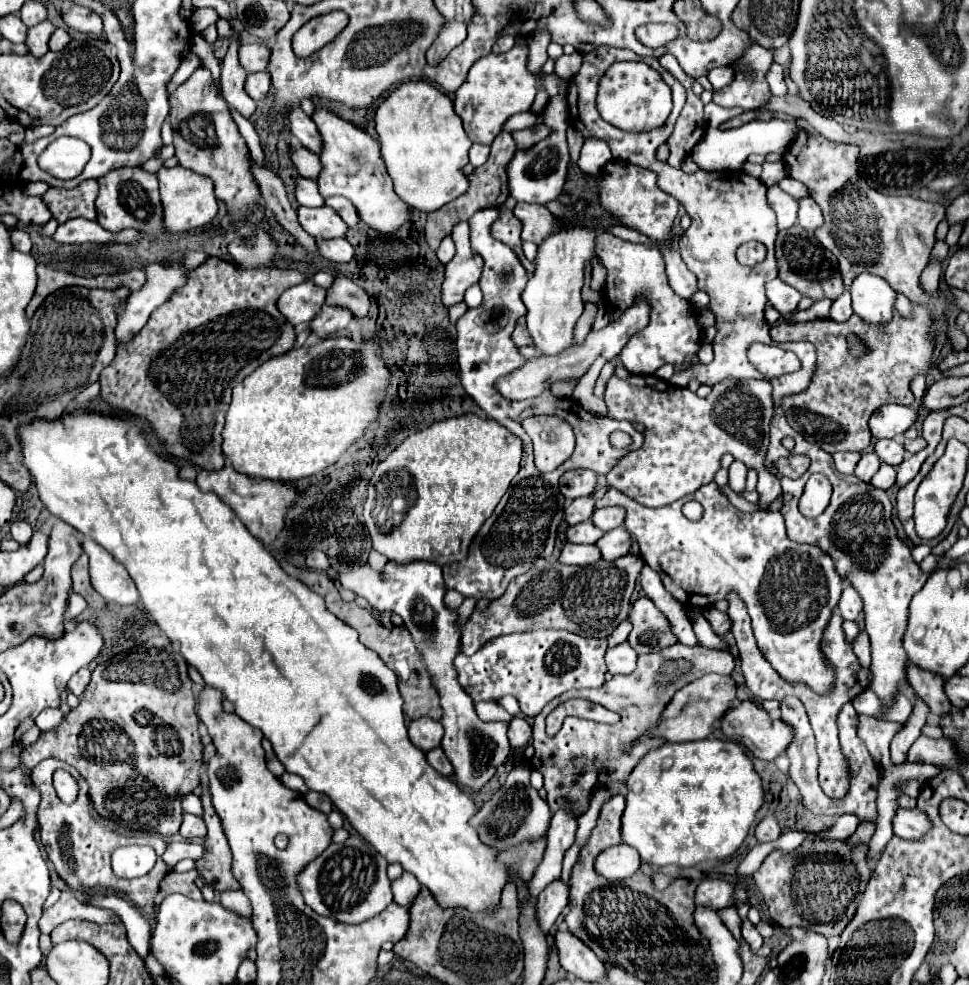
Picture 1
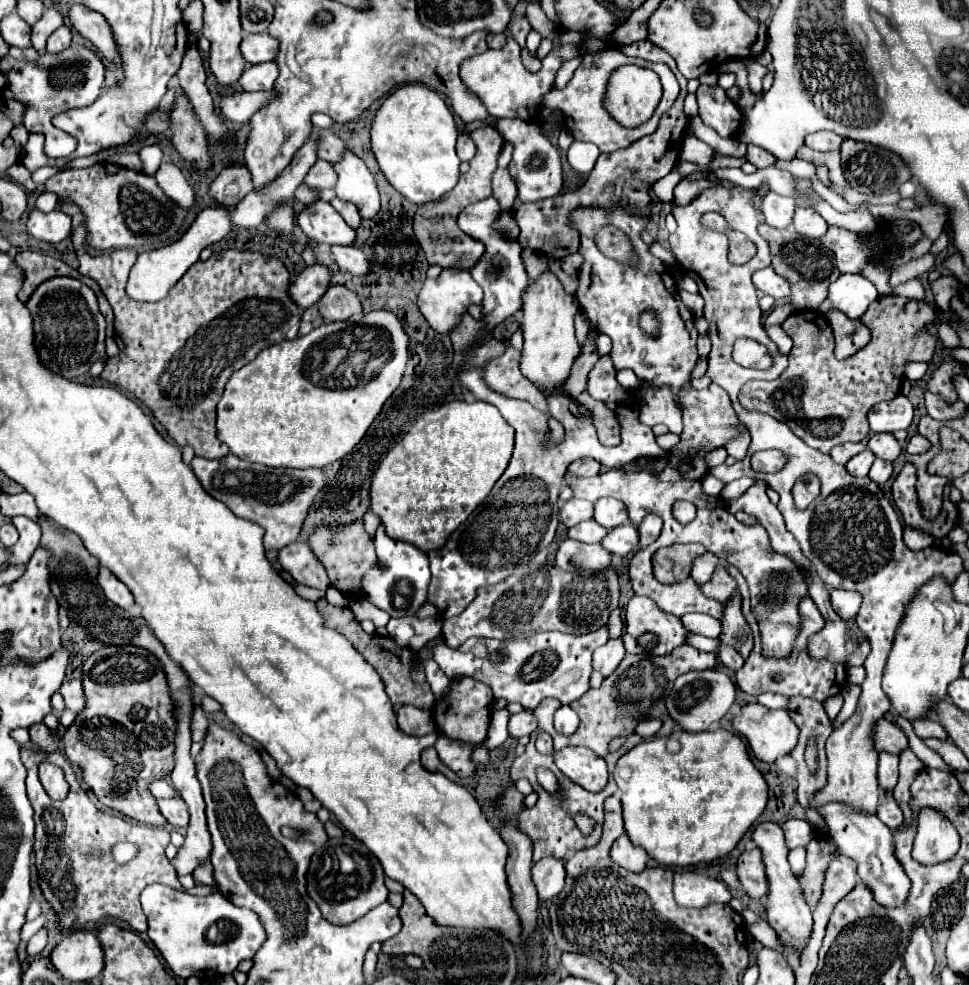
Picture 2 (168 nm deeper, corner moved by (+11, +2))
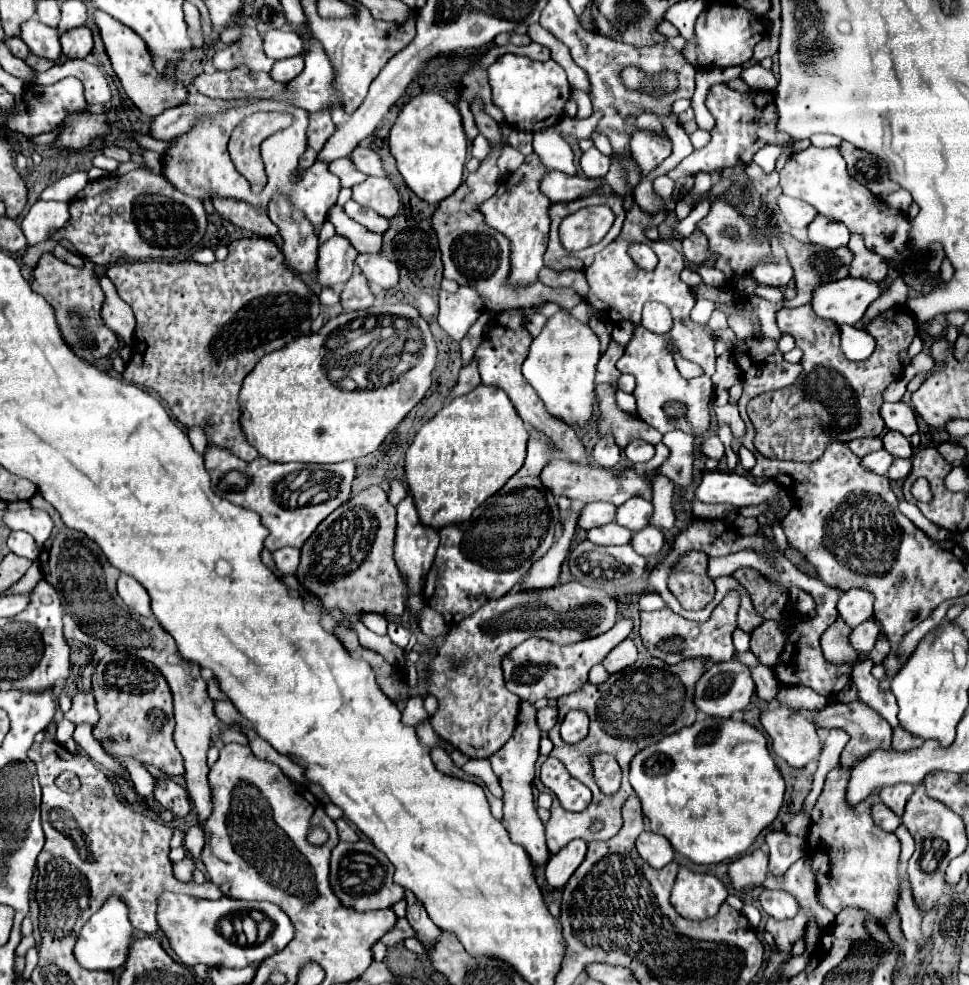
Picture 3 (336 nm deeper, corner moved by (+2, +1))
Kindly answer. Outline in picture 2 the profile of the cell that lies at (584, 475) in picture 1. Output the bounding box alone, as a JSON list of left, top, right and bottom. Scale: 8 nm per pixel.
[568,459,602,477]

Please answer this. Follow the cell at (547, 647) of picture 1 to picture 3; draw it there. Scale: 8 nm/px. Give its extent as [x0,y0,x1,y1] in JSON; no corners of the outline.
[503,618,633,702]

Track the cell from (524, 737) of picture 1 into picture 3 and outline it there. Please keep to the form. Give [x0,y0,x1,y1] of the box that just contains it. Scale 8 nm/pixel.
[537,704,557,730]

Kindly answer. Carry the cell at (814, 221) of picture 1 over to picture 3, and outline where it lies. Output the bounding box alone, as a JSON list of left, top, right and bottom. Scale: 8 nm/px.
[809,214,849,250]

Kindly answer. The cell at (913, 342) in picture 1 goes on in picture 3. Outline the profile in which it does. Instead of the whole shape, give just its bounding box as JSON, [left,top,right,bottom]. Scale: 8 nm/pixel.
[747,304,917,462]

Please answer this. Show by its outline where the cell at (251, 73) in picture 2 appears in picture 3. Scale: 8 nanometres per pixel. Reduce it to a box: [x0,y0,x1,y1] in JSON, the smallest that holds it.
[271,56,303,82]

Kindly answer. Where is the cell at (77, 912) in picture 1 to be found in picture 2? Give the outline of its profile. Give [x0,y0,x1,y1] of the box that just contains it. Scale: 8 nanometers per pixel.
[21,915,46,942]

